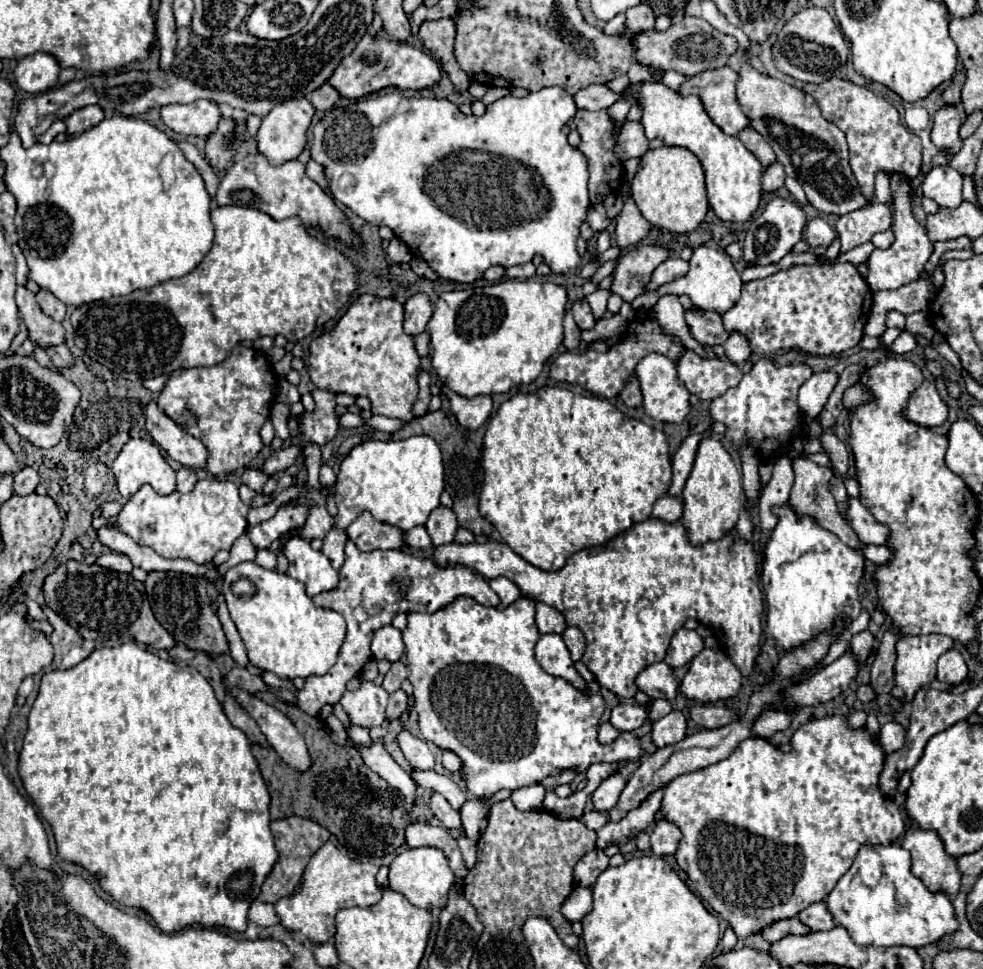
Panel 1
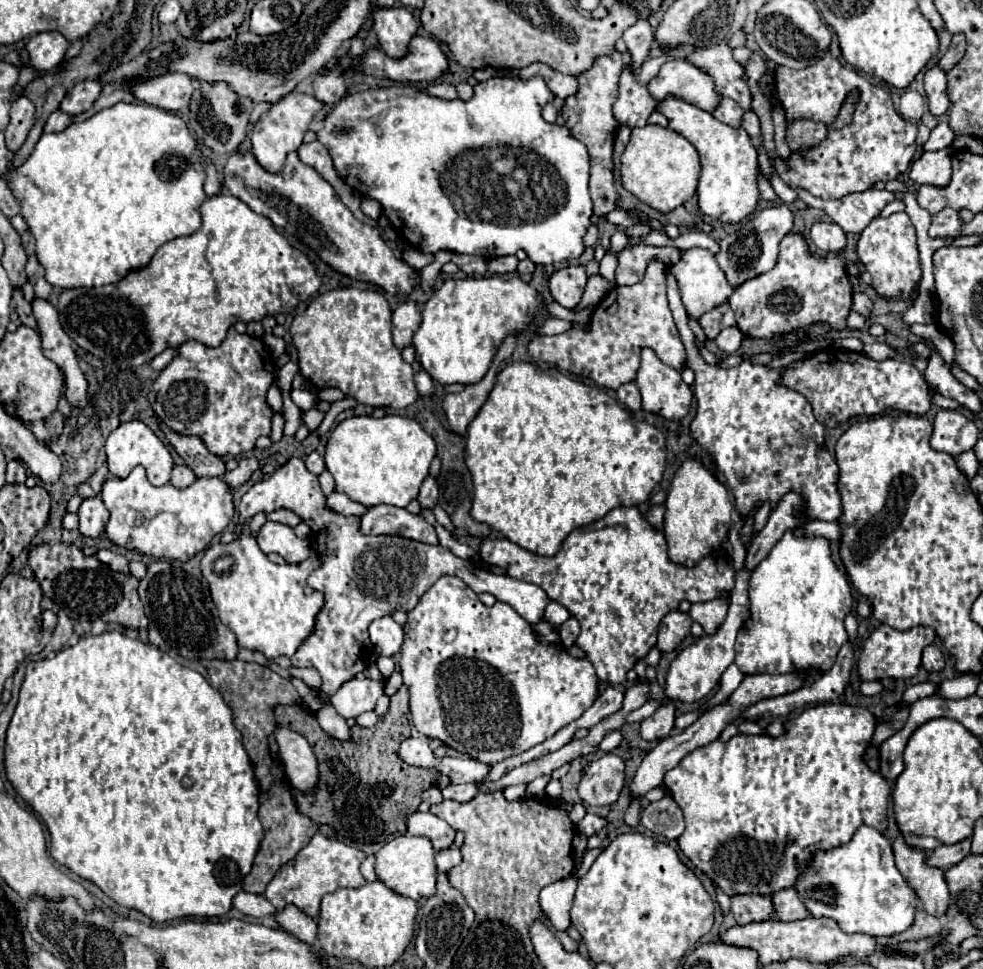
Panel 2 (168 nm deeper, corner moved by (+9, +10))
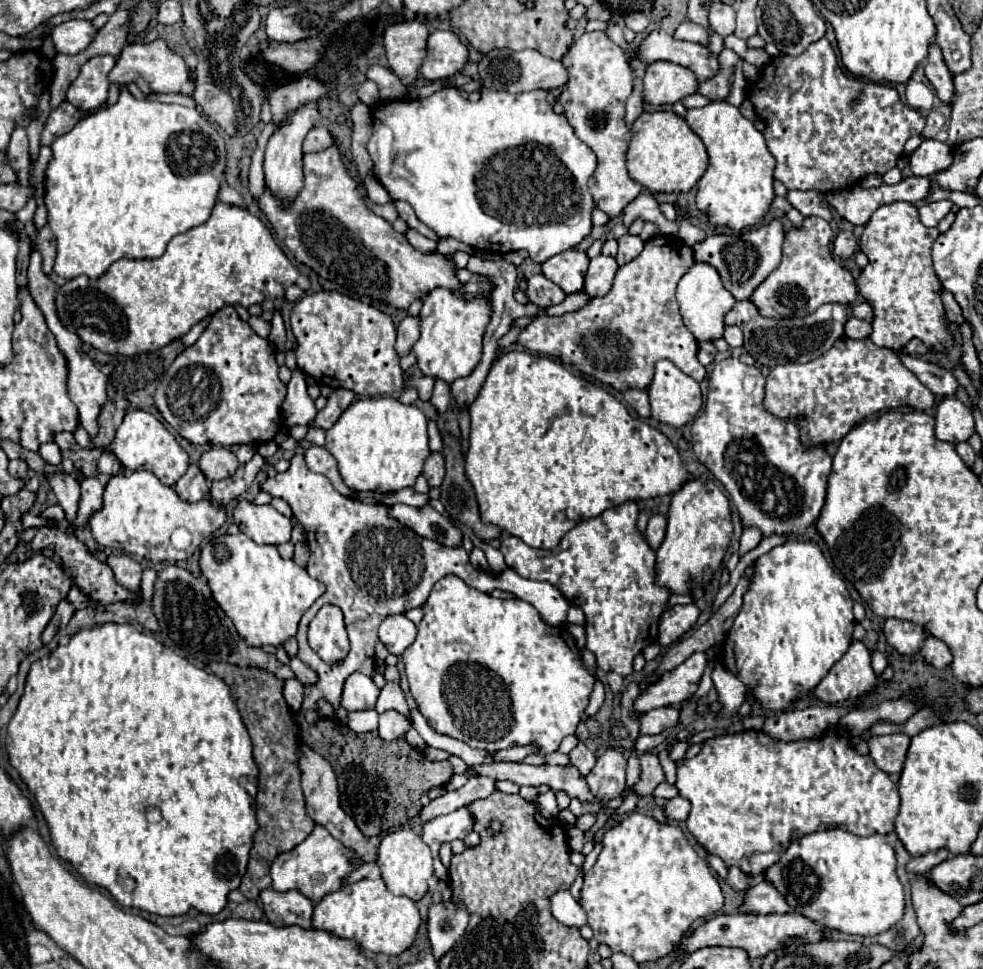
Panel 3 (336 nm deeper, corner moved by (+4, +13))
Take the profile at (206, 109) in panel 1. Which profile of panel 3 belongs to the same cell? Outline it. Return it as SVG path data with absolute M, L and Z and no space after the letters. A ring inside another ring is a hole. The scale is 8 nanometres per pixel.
M154 39L150 43L132 43L122 49L120 59L112 67L108 79L112 83L138 83L140 89L150 93L180 93L180 87L188 81L188 67L184 59L168 47L164 39Z

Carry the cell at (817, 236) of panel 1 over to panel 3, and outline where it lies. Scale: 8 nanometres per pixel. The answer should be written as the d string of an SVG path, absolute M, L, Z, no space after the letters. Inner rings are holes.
M840 231L838 237L834 239L834 253L840 259L850 259L856 253L856 239L852 231Z

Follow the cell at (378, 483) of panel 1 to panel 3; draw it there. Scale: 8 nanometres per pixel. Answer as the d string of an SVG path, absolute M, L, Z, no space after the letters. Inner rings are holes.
M360 397L350 403L348 409L340 415L340 419L326 431L324 445L334 459L338 461L338 471L344 483L356 491L400 491L404 487L412 487L416 477L422 473L424 461L430 455L428 435L426 435L426 417L414 405L404 405L394 397Z

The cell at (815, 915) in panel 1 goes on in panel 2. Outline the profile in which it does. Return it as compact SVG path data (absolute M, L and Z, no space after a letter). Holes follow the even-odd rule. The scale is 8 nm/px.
M793 888L781 890L777 894L771 896L773 904L775 904L775 912L777 918L783 922L791 922L791 920L803 920L809 918L809 910L803 906L803 902L799 902L799 896L795 894Z

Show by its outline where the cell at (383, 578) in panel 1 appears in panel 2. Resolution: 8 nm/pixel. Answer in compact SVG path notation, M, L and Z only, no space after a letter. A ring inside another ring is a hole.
M291 458L273 476L257 482L241 500L239 524L247 524L255 514L271 514L277 508L293 510L305 524L311 526L311 546L319 550L321 566L309 574L307 584L325 594L325 606L317 616L313 634L291 656L295 668L317 668L323 678L323 692L327 696L361 672L371 658L371 644L367 628L375 618L393 614L395 610L411 610L417 600L445 574L461 578L475 594L489 592L499 602L515 608L527 622L543 620L543 610L551 602L547 594L529 582L511 576L497 576L469 560L463 560L443 546L421 544L401 536L363 536L359 534L359 520L343 516L327 508L325 496L301 458Z

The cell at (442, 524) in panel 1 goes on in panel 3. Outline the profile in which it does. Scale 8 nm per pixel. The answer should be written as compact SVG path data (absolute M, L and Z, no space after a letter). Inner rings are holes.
M432 453L426 459L422 473L428 479L430 487L440 487L442 479L444 479L444 455L442 453Z

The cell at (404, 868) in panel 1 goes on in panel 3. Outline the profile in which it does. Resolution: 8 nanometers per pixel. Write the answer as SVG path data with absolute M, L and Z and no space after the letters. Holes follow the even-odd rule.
M400 829L400 831L388 833L378 845L376 863L382 871L382 879L386 887L394 895L406 895L412 901L418 901L426 895L428 881L432 877L432 855L430 855L430 847L412 829Z

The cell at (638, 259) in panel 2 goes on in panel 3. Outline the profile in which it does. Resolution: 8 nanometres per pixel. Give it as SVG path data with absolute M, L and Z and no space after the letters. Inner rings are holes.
M622 235L618 239L618 255L616 255L616 261L618 265L624 265L628 261L632 261L644 247L644 241L640 237L634 237L634 235Z

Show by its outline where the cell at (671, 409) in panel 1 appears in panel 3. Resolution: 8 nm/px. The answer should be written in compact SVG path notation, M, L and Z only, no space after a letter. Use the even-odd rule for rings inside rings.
M658 361L652 385L648 387L652 419L682 427L692 421L702 407L700 385L682 373L672 361Z

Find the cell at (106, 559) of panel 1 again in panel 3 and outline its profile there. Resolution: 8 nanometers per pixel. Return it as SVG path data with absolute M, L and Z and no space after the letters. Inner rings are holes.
M110 555L106 563L108 563L108 567L112 567L114 579L122 587L128 587L128 591L140 591L142 567L138 561L134 561L128 555Z

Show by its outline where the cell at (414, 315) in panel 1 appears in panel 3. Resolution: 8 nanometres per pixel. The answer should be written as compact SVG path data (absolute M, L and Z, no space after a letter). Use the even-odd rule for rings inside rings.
M406 317L400 325L398 325L398 339L396 339L396 353L408 355L410 349L414 347L414 343L420 337L420 321L416 317Z

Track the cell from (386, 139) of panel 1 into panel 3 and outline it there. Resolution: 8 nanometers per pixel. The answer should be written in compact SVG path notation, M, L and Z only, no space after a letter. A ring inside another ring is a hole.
M442 89L432 93L426 99L412 99L412 101L390 101L390 103L378 103L372 111L374 117L374 135L368 143L368 151L374 159L374 163L378 165L380 155L378 155L378 133L382 129L390 129L392 131L392 169L390 173L376 173L378 179L382 181L382 185L388 189L392 199L402 199L408 201L414 211L416 217L428 225L436 235L440 237L454 237L478 251L490 251L490 253L510 253L510 251L518 251L518 249L526 249L530 253L530 259L536 263L544 263L548 257L572 249L576 247L592 229L592 209L594 209L594 199L590 195L588 189L588 177L594 173L596 169L596 155L594 151L582 143L576 135L574 129L570 127L570 123L566 121L566 115L556 115L552 111L552 105L546 101L546 91L538 89L538 91L530 91L530 93L512 94L508 91L492 91L492 89L482 89L480 91L482 97L480 101L472 103L468 99L464 99L460 95L458 89Z

